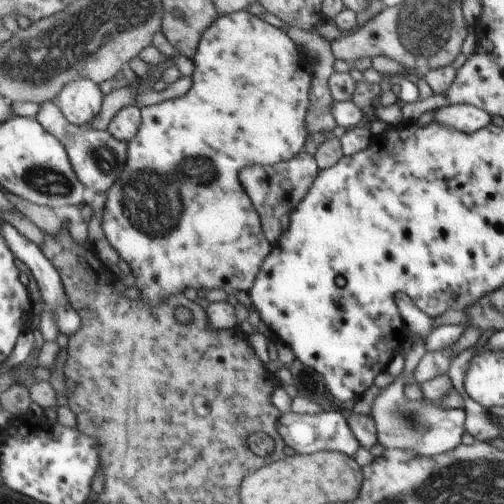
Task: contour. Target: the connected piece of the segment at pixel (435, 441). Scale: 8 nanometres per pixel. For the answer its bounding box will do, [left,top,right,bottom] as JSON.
[370,378,465,457]

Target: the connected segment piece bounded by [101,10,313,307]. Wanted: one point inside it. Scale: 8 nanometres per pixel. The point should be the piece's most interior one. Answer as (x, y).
(247, 104)

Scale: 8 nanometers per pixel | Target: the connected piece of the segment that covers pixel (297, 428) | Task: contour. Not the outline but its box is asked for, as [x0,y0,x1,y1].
[275,412,359,457]

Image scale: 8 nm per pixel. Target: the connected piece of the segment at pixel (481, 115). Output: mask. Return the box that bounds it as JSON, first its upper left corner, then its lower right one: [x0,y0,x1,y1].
[433,103,491,134]

